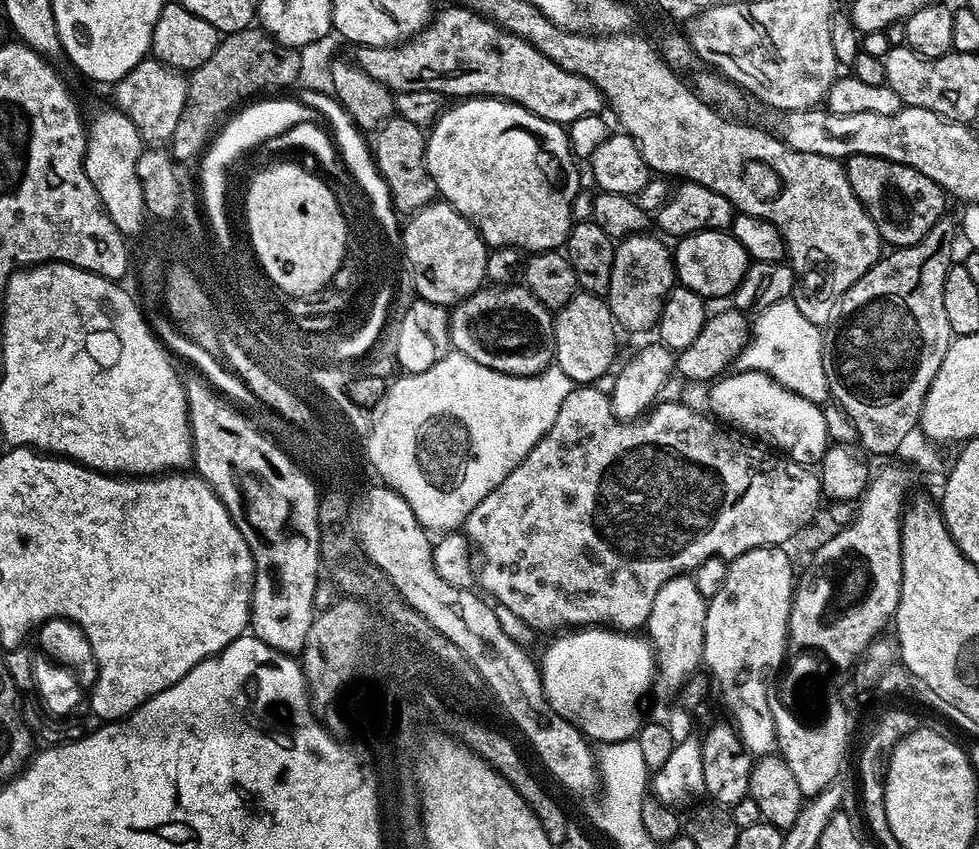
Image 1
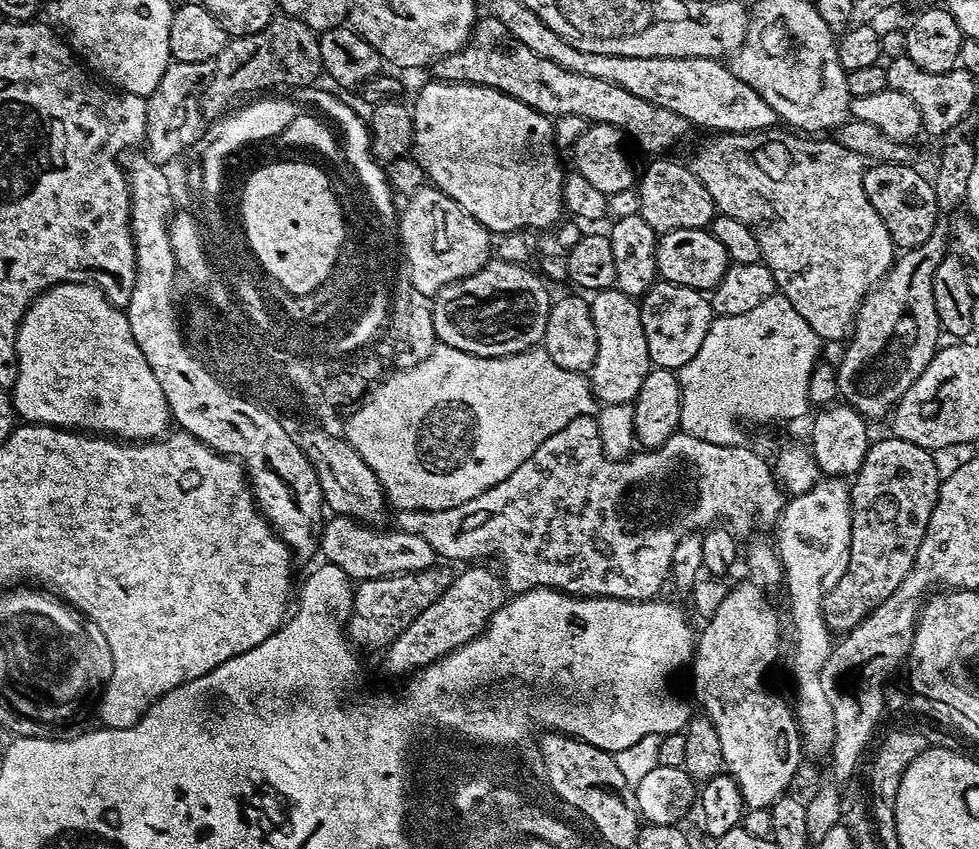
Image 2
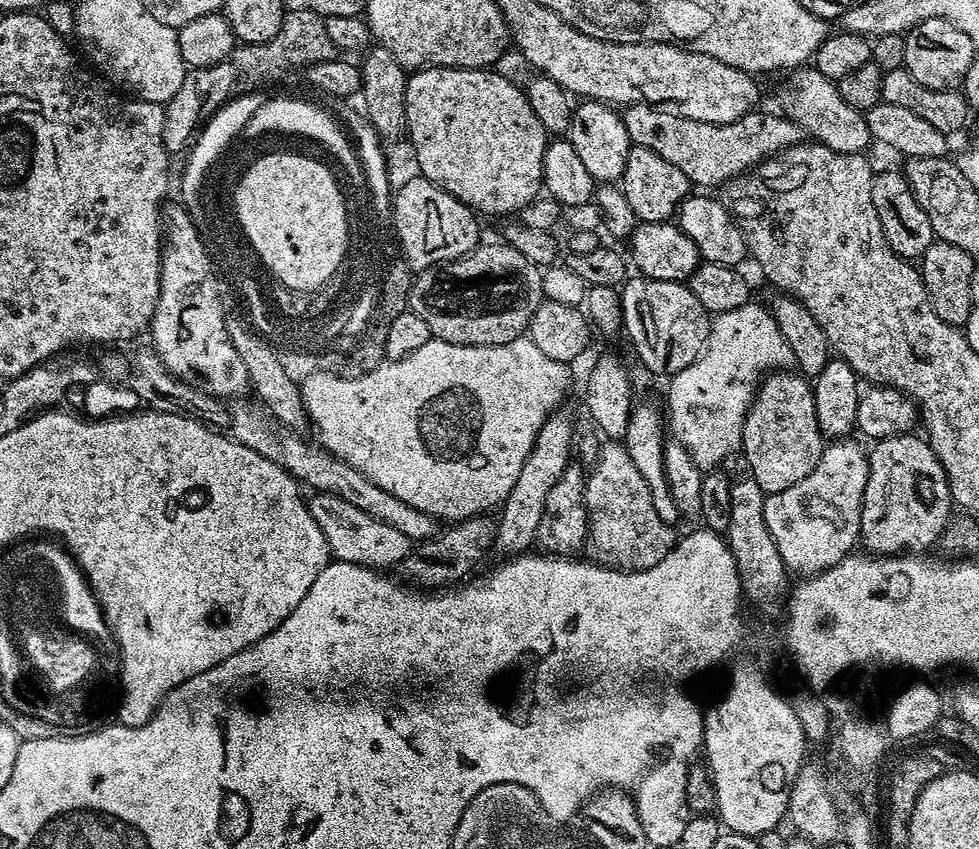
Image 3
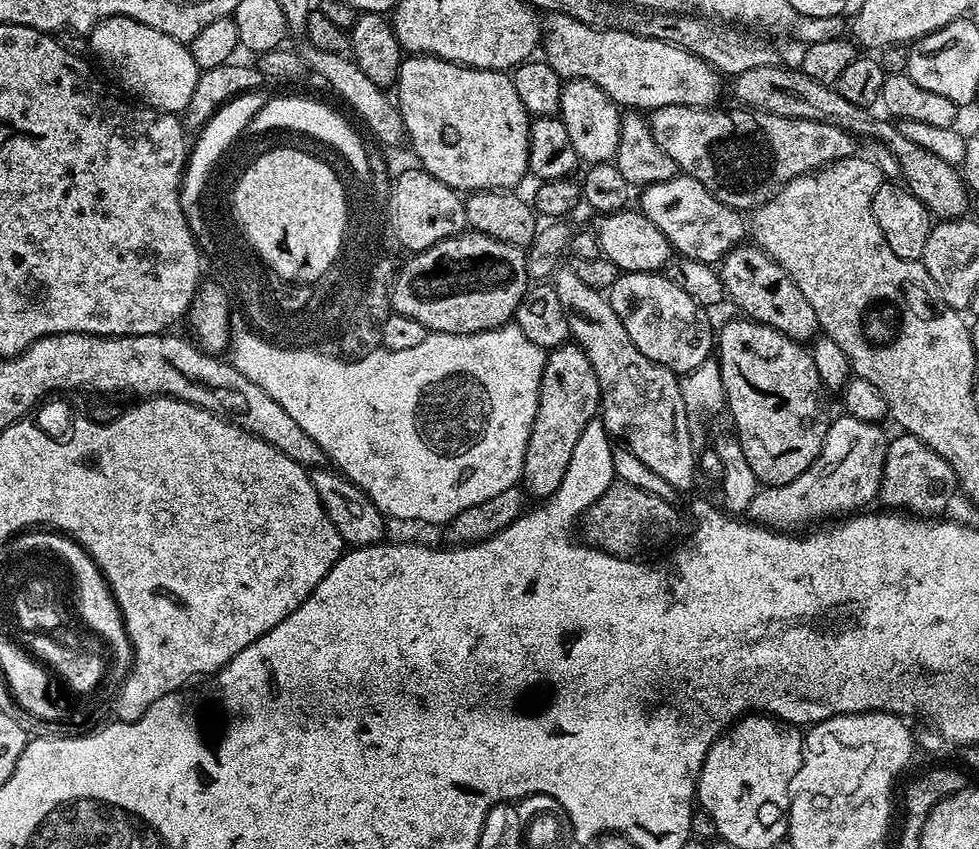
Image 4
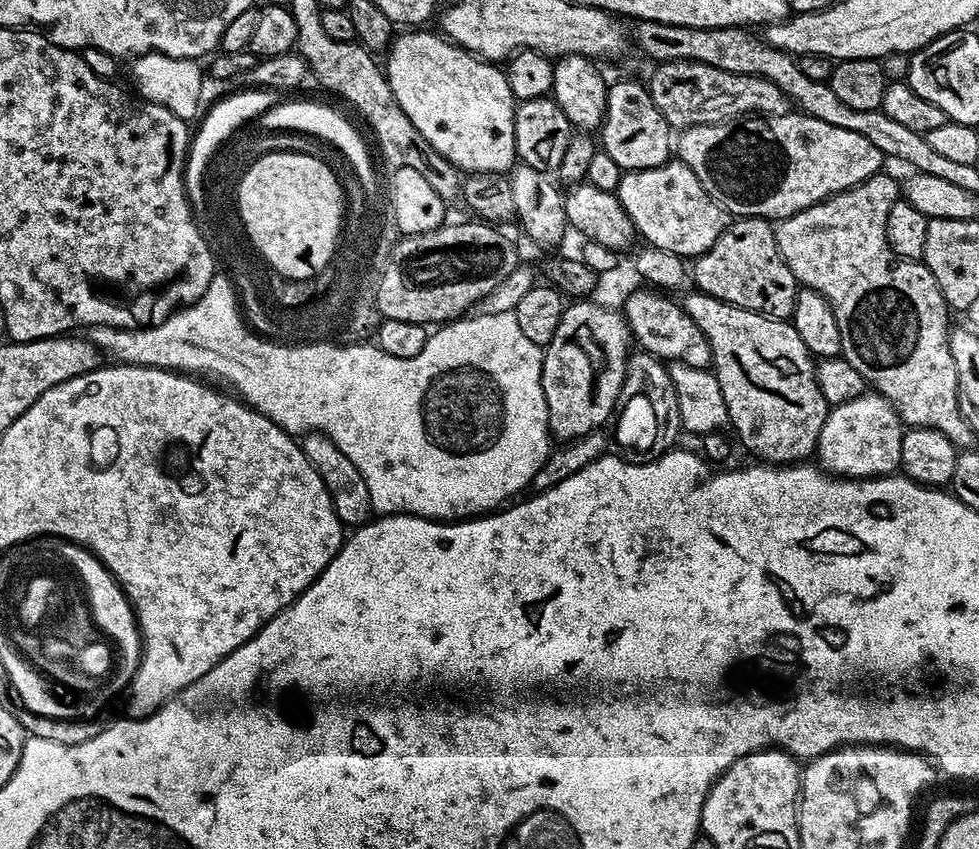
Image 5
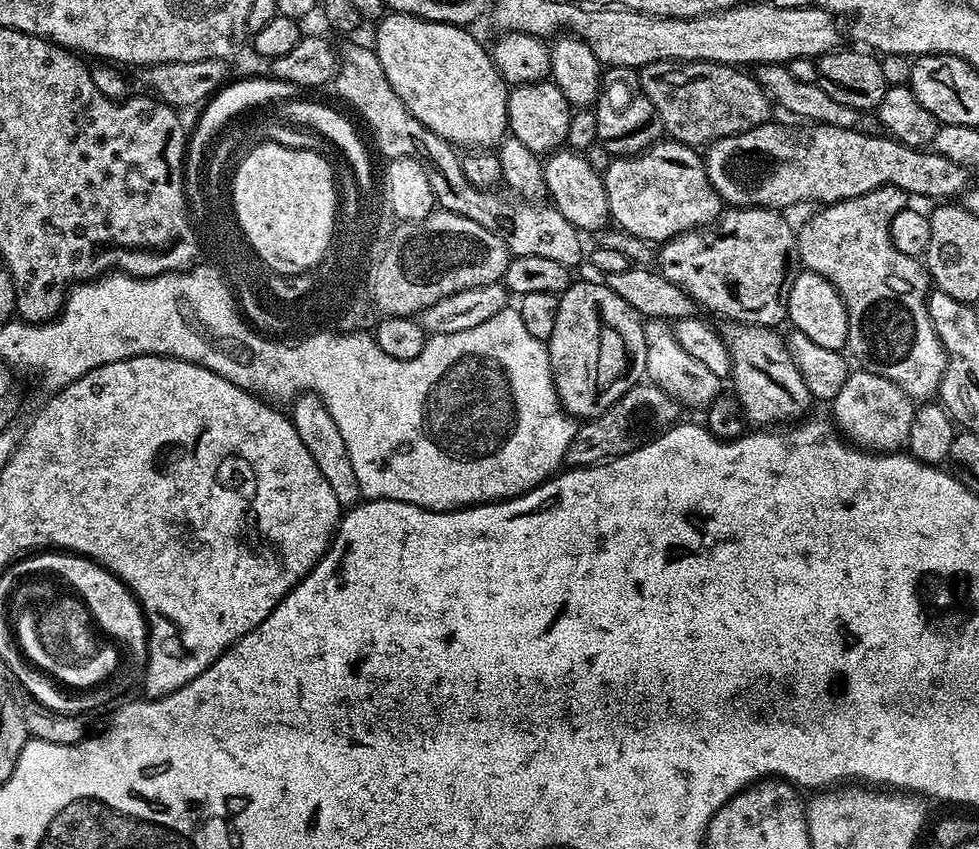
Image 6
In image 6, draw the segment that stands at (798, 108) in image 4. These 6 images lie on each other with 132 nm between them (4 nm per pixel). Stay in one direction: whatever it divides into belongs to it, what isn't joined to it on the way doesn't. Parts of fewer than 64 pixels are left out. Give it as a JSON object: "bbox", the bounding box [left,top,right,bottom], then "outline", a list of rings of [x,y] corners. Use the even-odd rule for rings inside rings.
{"bbox":[639,60,769,146],"outline":[[[690,60],[687,62],[665,62],[663,64],[647,64],[639,69],[640,88],[654,102],[654,110],[658,110],[658,118],[662,118],[664,131],[679,144],[689,146],[707,146],[713,141],[721,140],[734,134],[742,134],[759,124],[769,123],[768,96],[760,88],[755,75],[746,73],[731,64],[711,64],[709,60]]]}

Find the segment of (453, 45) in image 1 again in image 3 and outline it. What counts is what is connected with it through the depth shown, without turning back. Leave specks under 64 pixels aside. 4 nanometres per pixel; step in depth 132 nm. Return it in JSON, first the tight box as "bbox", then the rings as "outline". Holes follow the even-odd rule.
{"bbox":[622,104,802,190],"outline":[[[629,104],[622,115],[633,144],[646,146],[646,150],[654,150],[666,162],[678,166],[693,186],[701,184],[704,187],[701,189],[712,190],[715,184],[723,186],[736,176],[751,172],[777,152],[801,143],[802,129],[794,121],[783,114],[775,116],[772,112],[760,111],[750,111],[729,124],[698,122],[681,116],[679,111],[654,104]]]}

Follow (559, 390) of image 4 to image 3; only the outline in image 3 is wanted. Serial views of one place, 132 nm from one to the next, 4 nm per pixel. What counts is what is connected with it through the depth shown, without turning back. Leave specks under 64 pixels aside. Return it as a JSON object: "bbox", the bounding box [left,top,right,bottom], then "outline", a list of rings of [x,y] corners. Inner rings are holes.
{"bbox":[495,410,574,558],"outline":[[[553,410],[546,418],[542,430],[538,430],[538,438],[534,438],[534,446],[530,454],[526,454],[526,462],[522,462],[522,470],[518,474],[518,482],[510,490],[502,507],[496,523],[495,551],[501,552],[501,557],[511,558],[529,551],[528,547],[536,544],[538,522],[542,522],[542,514],[546,510],[546,498],[558,478],[570,466],[568,460],[574,456],[574,436],[572,440],[572,416],[564,410]]]}

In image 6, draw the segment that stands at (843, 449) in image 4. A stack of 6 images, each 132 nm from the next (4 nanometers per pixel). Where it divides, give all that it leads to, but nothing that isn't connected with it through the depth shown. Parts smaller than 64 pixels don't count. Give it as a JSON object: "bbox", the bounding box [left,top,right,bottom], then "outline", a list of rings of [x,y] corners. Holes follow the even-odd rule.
{"bbox":[830,368,916,451],"outline":[[[865,368],[857,369],[849,371],[846,382],[842,384],[842,389],[831,403],[830,408],[834,410],[832,416],[837,427],[842,429],[861,447],[870,449],[871,451],[899,451],[907,443],[909,438],[910,425],[916,409],[913,397],[906,395],[900,386],[894,382],[890,382],[889,379],[882,378],[881,375],[874,374]]]}

